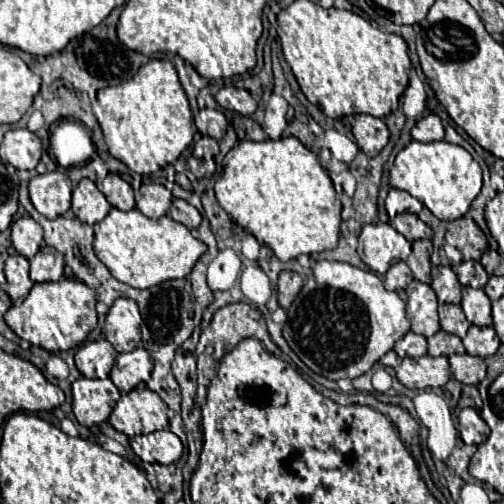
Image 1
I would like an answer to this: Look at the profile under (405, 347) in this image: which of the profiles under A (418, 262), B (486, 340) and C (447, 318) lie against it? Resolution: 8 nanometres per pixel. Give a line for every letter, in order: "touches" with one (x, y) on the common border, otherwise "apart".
A: apart
B: apart
C: apart

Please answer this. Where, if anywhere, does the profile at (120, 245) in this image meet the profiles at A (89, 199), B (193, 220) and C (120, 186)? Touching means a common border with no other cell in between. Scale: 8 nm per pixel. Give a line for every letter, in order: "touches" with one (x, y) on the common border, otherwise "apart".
A: touches (104, 217)
B: touches (178, 222)
C: touches (123, 210)

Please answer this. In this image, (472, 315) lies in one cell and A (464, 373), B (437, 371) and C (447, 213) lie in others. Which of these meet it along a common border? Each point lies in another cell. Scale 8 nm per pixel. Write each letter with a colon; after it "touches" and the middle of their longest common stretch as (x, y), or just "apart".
A: apart
B: apart
C: apart

